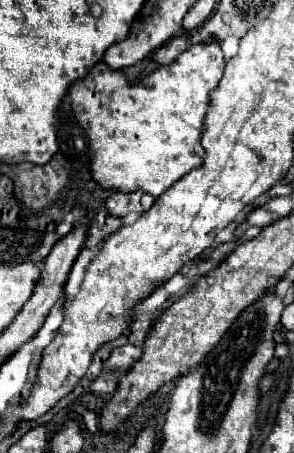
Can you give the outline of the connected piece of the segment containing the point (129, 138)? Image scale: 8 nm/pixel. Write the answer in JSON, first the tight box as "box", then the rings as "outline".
{"box":[68,43,224,197],"outline":[[[218,43],[192,45],[180,59],[156,69],[140,83],[130,83],[122,71],[112,71],[98,61],[86,79],[74,81],[68,89],[74,117],[90,141],[92,179],[102,189],[120,193],[140,189],[158,197],[182,175],[200,167],[202,119],[208,93],[218,85],[222,71],[224,57]]]}

